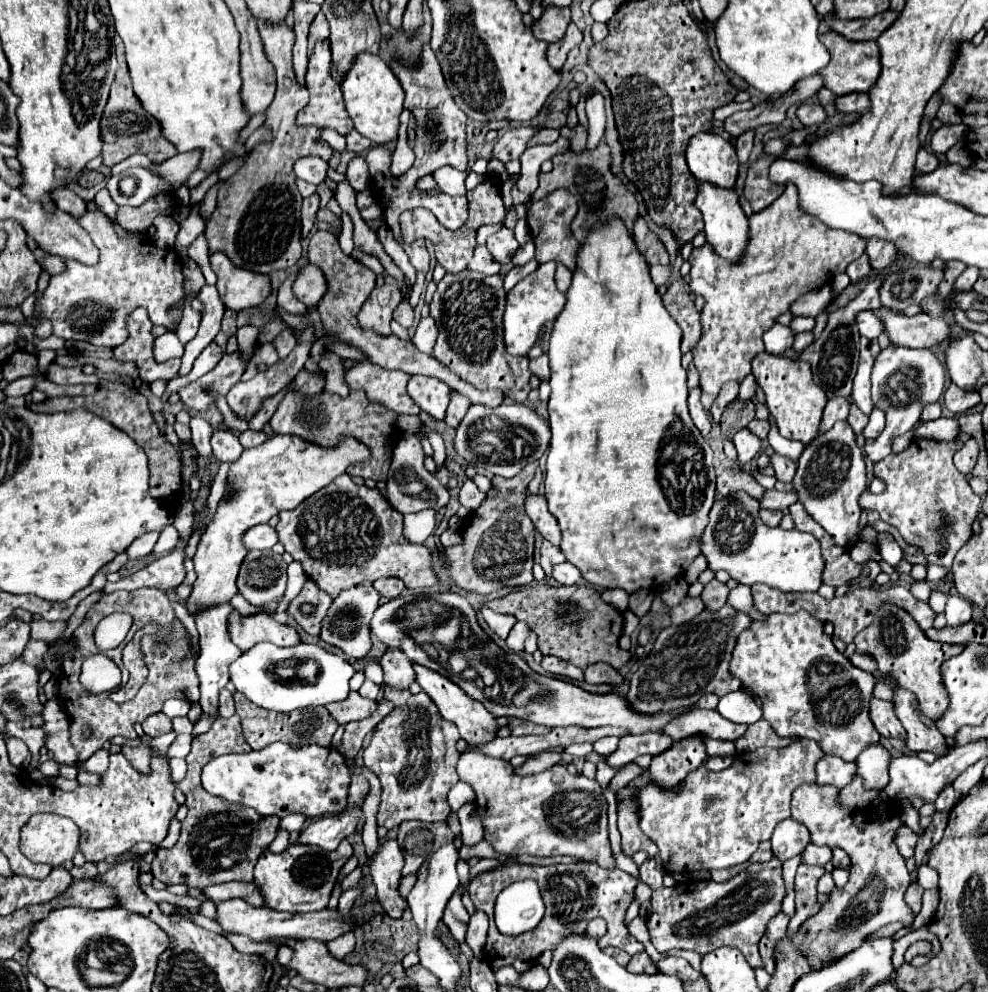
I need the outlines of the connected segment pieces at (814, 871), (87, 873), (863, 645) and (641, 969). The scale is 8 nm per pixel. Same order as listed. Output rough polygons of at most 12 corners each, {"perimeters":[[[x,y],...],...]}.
{"perimeters":[[[799,865],[795,877],[797,913],[789,921],[787,936],[821,909],[817,881],[825,867]],[[85,863],[81,869],[71,869],[73,879],[95,879],[97,865]],[[881,607],[853,643],[881,677],[913,691],[933,721],[949,707],[941,663],[965,645],[927,639],[907,611]],[[647,953],[631,957],[629,973],[657,973]]]}

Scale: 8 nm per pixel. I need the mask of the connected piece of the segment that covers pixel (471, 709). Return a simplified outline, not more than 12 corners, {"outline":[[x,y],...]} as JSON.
{"outline":[[421,665],[417,683],[471,747],[497,737],[495,717]]}

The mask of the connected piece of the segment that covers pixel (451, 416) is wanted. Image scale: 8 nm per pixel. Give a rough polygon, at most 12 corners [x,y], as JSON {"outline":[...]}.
{"outline":[[453,391],[445,423],[457,429],[471,401]]}

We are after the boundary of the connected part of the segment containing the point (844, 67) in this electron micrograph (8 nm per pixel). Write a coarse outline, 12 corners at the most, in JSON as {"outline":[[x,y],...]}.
{"outline":[[819,35],[819,71],[835,95],[867,93],[881,71],[877,41]]}

